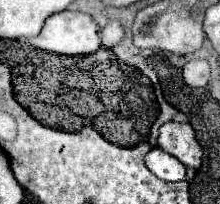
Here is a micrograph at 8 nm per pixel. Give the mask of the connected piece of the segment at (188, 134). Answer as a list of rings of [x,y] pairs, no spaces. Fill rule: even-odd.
[[[164,123],[158,137],[158,147],[180,159],[190,169],[198,169],[202,165],[202,147],[188,123]]]

